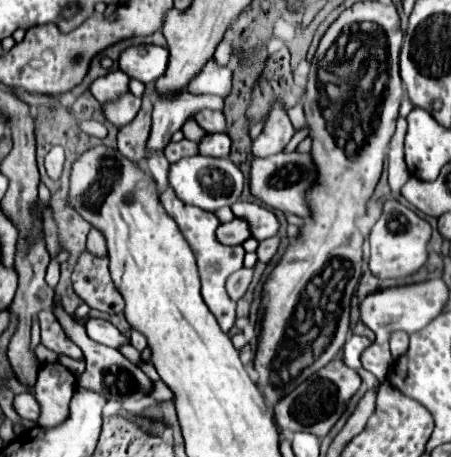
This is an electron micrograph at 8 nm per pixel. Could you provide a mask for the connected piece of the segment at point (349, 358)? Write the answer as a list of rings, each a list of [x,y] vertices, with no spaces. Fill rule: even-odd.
[[[352,334],[346,344],[344,344],[344,364],[352,370],[360,370],[362,368],[362,352],[372,344],[370,338],[366,336],[358,336],[358,334]]]

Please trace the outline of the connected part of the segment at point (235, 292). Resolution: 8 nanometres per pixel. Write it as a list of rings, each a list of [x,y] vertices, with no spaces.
[[[242,268],[242,270],[234,272],[228,278],[226,290],[228,290],[228,294],[230,294],[232,300],[240,300],[246,294],[246,290],[248,290],[248,286],[252,282],[252,276],[254,276],[254,268]]]

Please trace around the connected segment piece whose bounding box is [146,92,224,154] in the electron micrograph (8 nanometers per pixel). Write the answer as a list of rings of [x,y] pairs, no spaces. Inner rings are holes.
[[[186,92],[186,96],[178,96],[178,100],[156,100],[146,152],[150,154],[154,150],[162,150],[170,142],[172,134],[182,128],[182,124],[192,112],[200,112],[204,108],[222,110],[222,106],[224,100],[218,100],[218,96],[194,96],[190,92]]]

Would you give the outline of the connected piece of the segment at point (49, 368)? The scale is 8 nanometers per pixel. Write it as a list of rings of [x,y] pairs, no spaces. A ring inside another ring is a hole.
[[[44,364],[40,368],[34,394],[42,404],[38,426],[56,428],[70,414],[70,398],[76,388],[76,376],[62,364]]]

